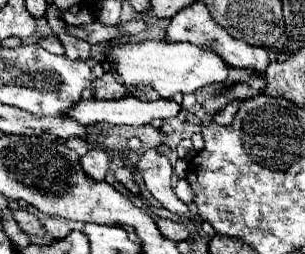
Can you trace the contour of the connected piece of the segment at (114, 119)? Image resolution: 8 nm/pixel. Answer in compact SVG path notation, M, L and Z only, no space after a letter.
M121 97L115 101L97 101L97 99L81 99L67 115L81 125L131 125L143 127L153 119L169 119L183 111L183 105L173 99L157 99L157 101L141 101L137 97Z

